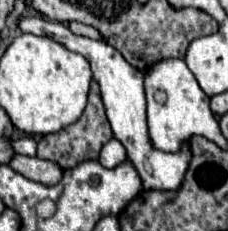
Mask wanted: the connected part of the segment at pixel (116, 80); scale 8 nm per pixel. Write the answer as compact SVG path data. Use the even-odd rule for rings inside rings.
M35 16L21 18L21 32L53 38L55 42L63 44L67 50L73 50L89 60L91 70L93 70L93 78L99 82L99 88L101 88L101 98L103 98L103 104L107 110L107 118L109 118L113 136L125 146L127 160L139 172L139 178L141 178L145 190L177 192L183 184L183 178L185 178L185 172L189 166L189 148L187 148L187 144L183 144L181 152L169 154L169 152L157 150L151 144L149 128L147 128L147 102L145 92L143 92L143 74L137 68L133 68L121 56L121 52L117 52L113 46L105 44L103 40L91 40L91 38L77 36L61 22L51 22L47 18L35 18Z

